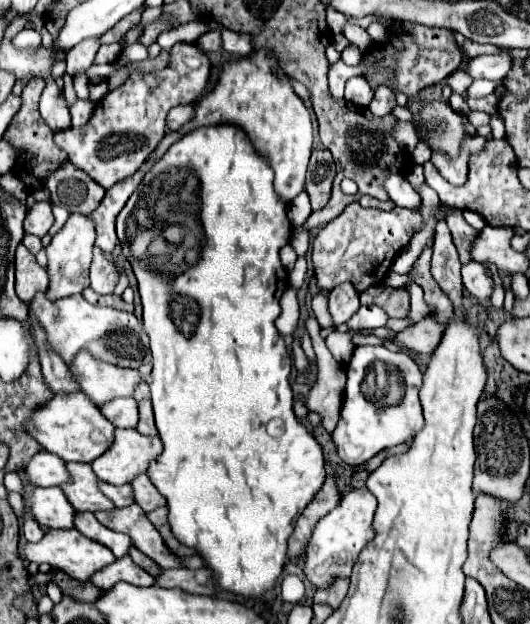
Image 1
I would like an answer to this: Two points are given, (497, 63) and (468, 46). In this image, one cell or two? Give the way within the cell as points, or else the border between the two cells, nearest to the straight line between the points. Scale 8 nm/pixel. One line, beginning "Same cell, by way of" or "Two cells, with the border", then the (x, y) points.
Two cells, with the border (471, 59), (479, 55), (492, 55), (502, 53), (505, 51)

